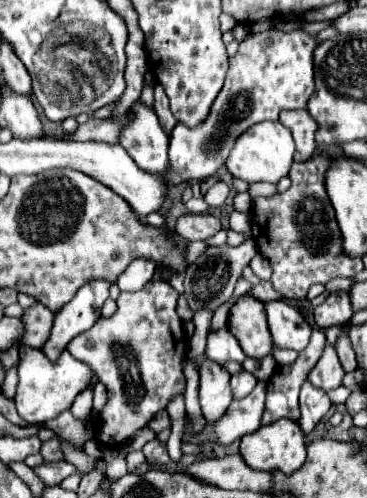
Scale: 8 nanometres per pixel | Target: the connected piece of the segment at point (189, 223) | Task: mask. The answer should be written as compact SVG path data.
M184 214L176 222L176 232L186 240L206 240L220 228L220 220L212 214Z

